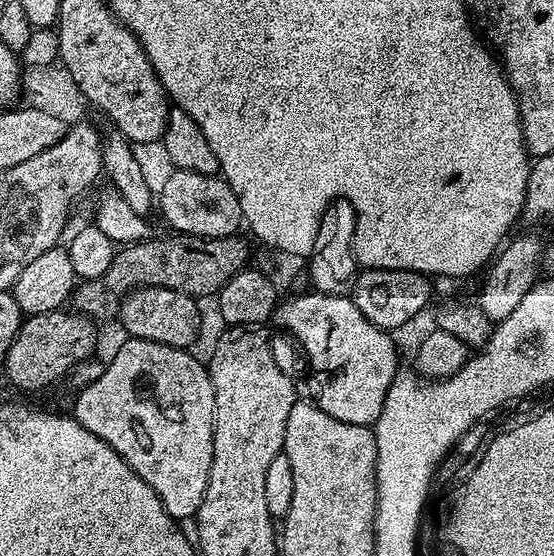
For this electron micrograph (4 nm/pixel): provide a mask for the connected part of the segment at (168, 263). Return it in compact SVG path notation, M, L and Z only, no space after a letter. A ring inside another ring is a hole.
M169 234L165 241L146 238L124 245L114 251L113 261L105 274L92 283L76 285L71 297L72 307L81 314L113 318L118 315L121 301L134 288L170 288L194 298L212 297L224 284L231 282L235 274L245 271L250 263L249 244L239 237L237 234L219 238Z

